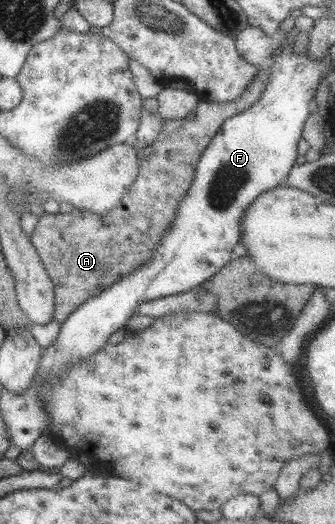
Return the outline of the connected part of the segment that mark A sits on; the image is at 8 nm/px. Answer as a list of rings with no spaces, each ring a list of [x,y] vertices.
[[[269,67],[258,68],[243,94],[231,102],[199,100],[194,119],[163,119],[155,140],[137,151],[139,172],[117,206],[108,213],[95,214],[73,208],[69,213],[43,213],[38,217],[29,242],[40,257],[54,291],[53,320],[63,323],[80,304],[134,272],[144,264],[161,235],[173,223],[177,205],[187,194],[196,174],[197,161],[226,118],[251,106],[269,81]]]

